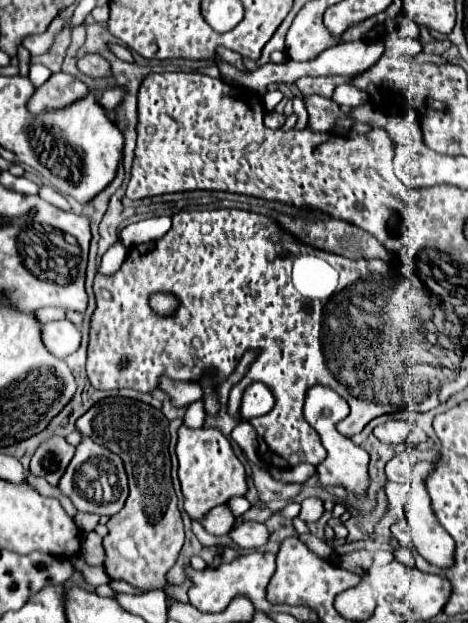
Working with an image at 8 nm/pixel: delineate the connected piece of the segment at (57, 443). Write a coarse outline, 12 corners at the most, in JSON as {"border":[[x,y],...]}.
{"border":[[62,437],[44,441],[30,473],[58,485],[72,455]]}

